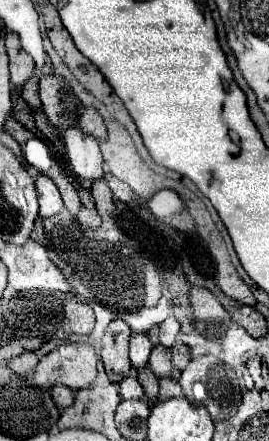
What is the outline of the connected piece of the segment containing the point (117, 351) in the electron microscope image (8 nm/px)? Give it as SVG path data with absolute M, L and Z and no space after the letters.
M121 319L111 321L105 335L103 335L101 361L105 365L105 371L107 371L111 383L119 383L131 371L131 363L127 357L129 337L131 337L131 329Z

